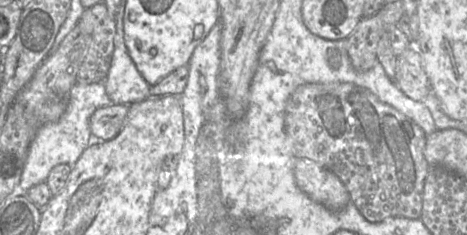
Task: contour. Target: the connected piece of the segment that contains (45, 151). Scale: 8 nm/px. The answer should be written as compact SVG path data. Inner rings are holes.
M103 82L76 83L70 91L70 100L66 111L55 122L42 125L32 140L18 186L19 193L27 192L34 186L46 182L52 169L66 164L73 167L84 150L90 145L90 117L99 108L114 105L111 103Z

